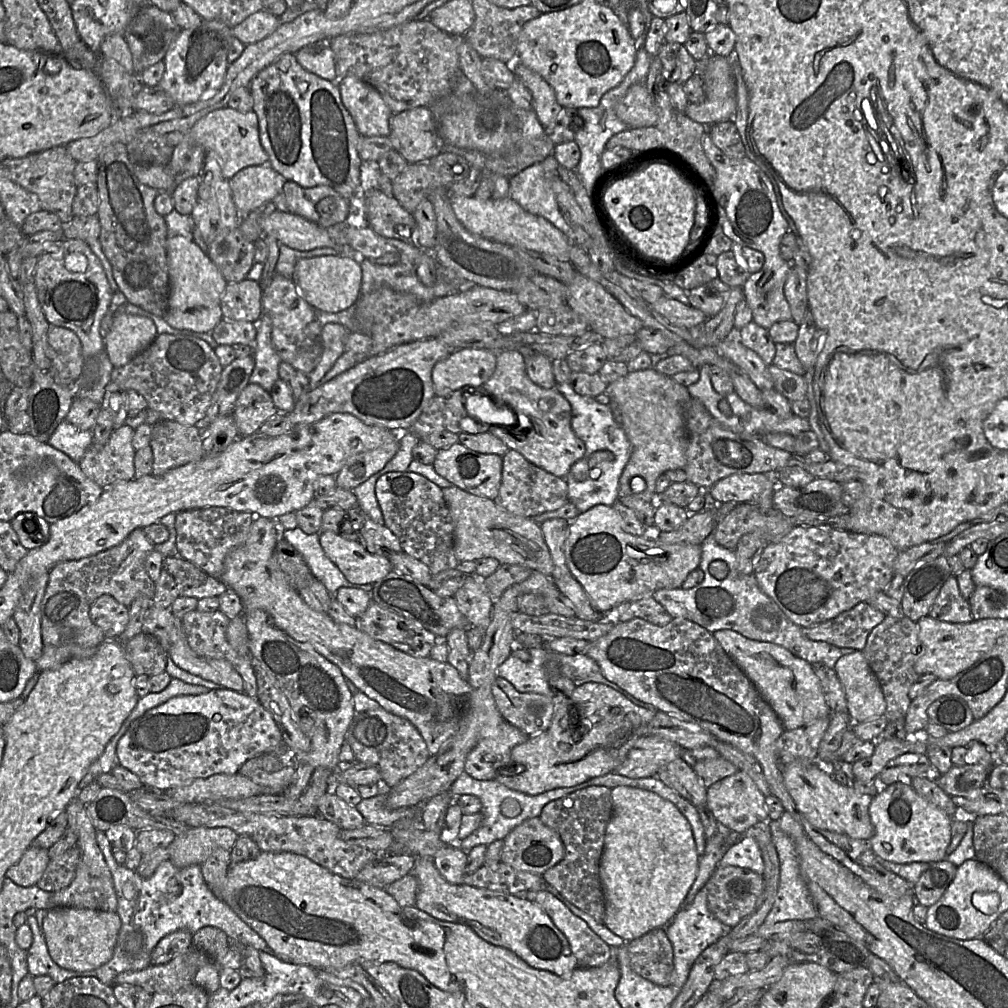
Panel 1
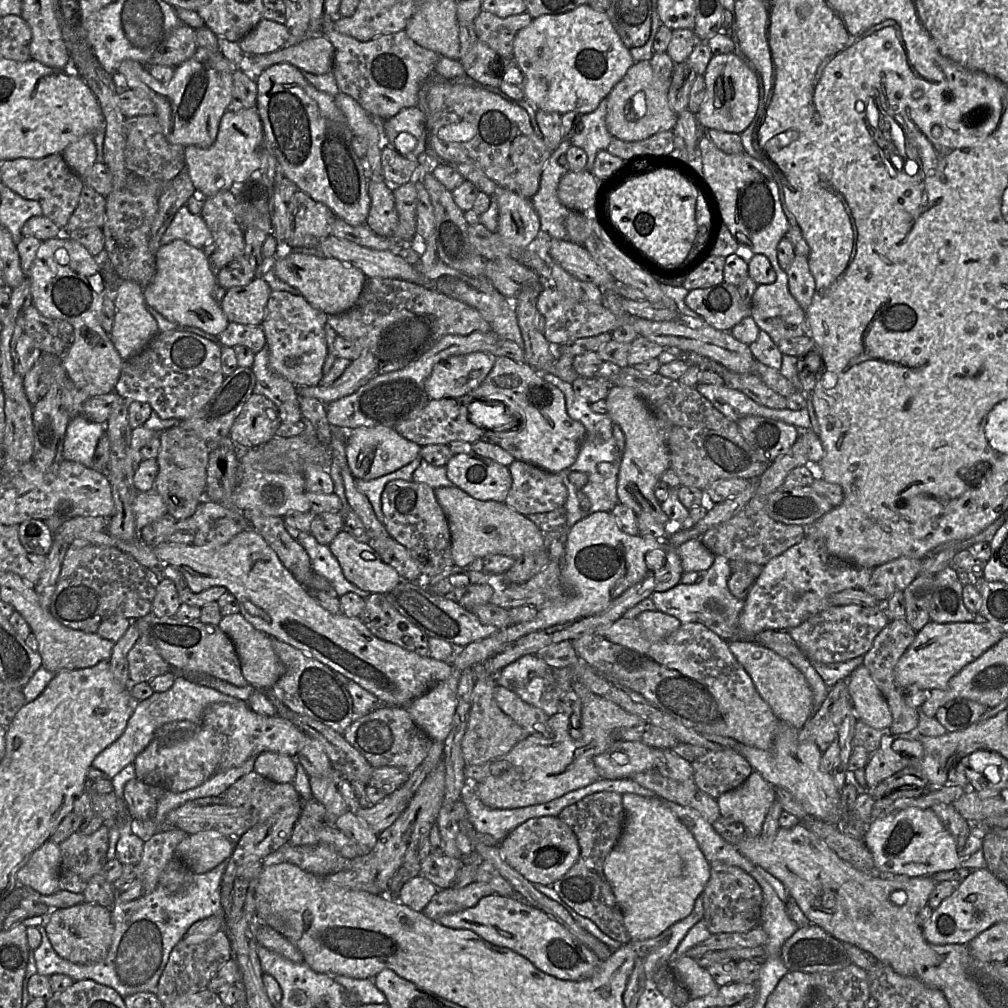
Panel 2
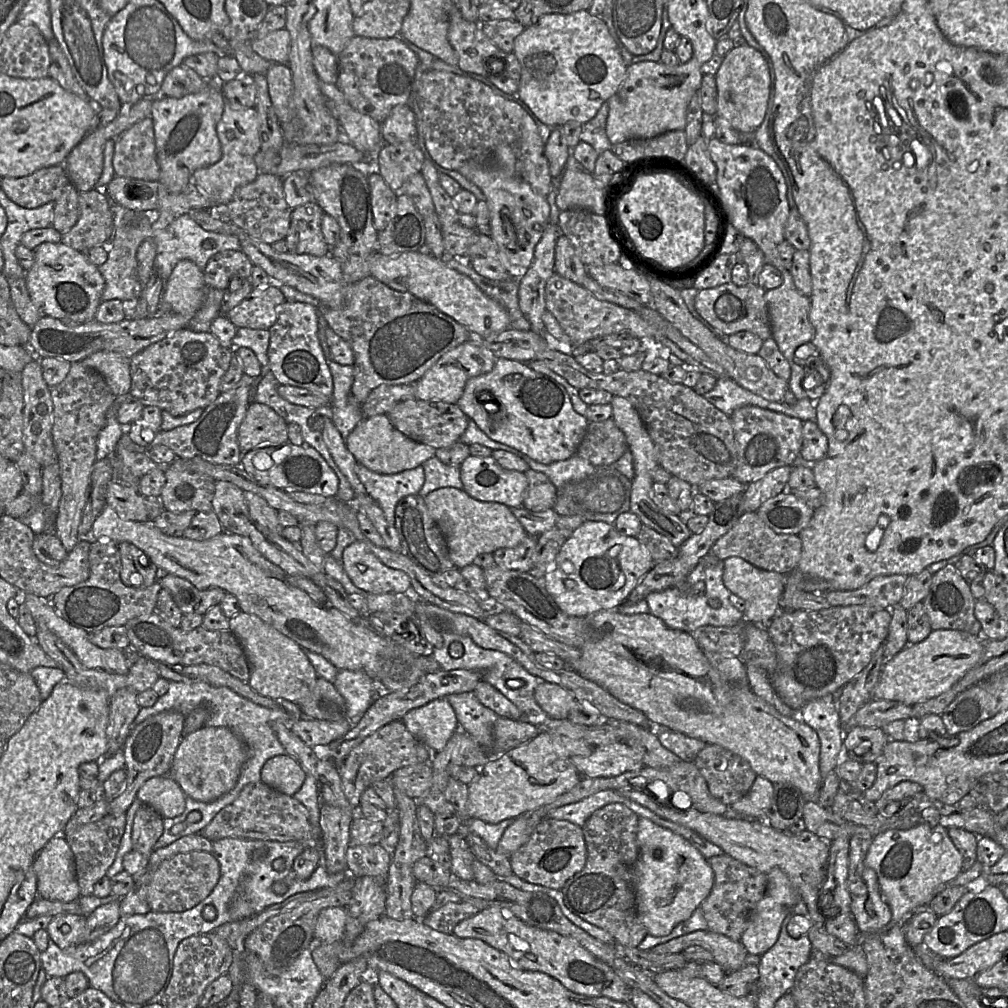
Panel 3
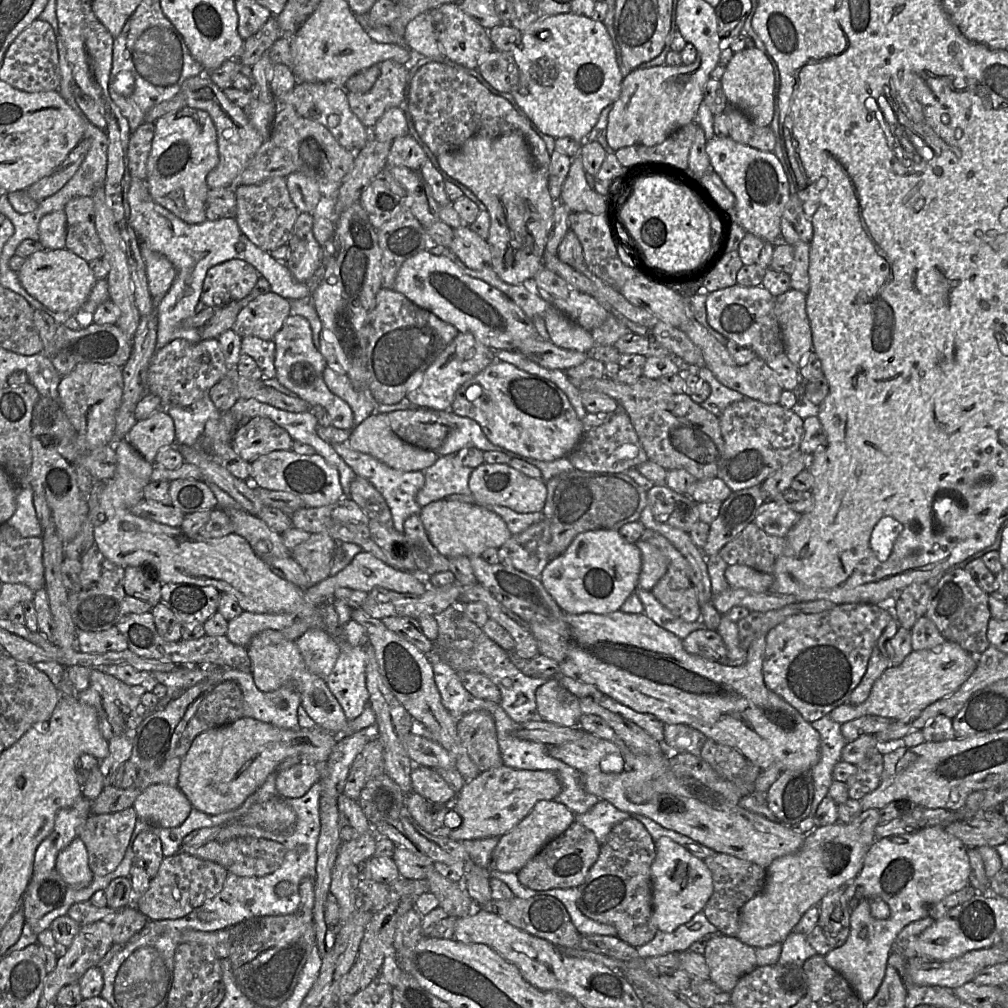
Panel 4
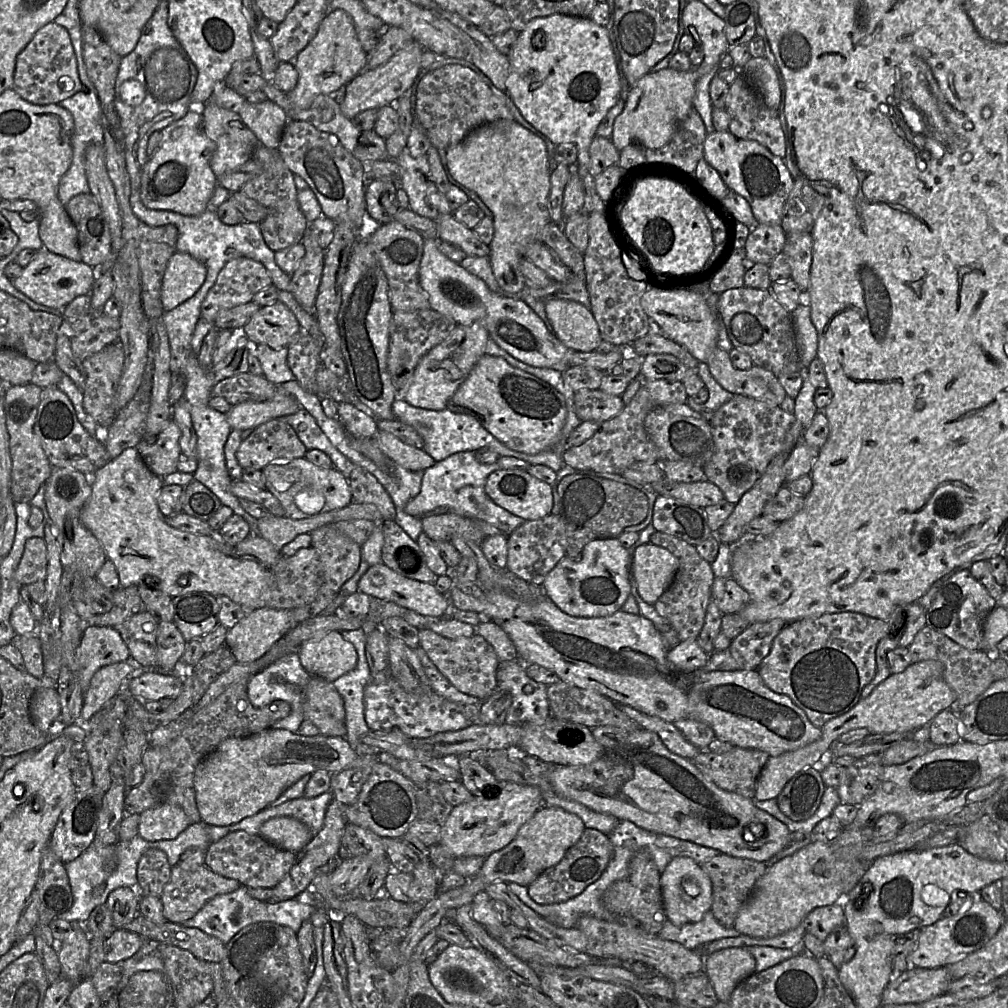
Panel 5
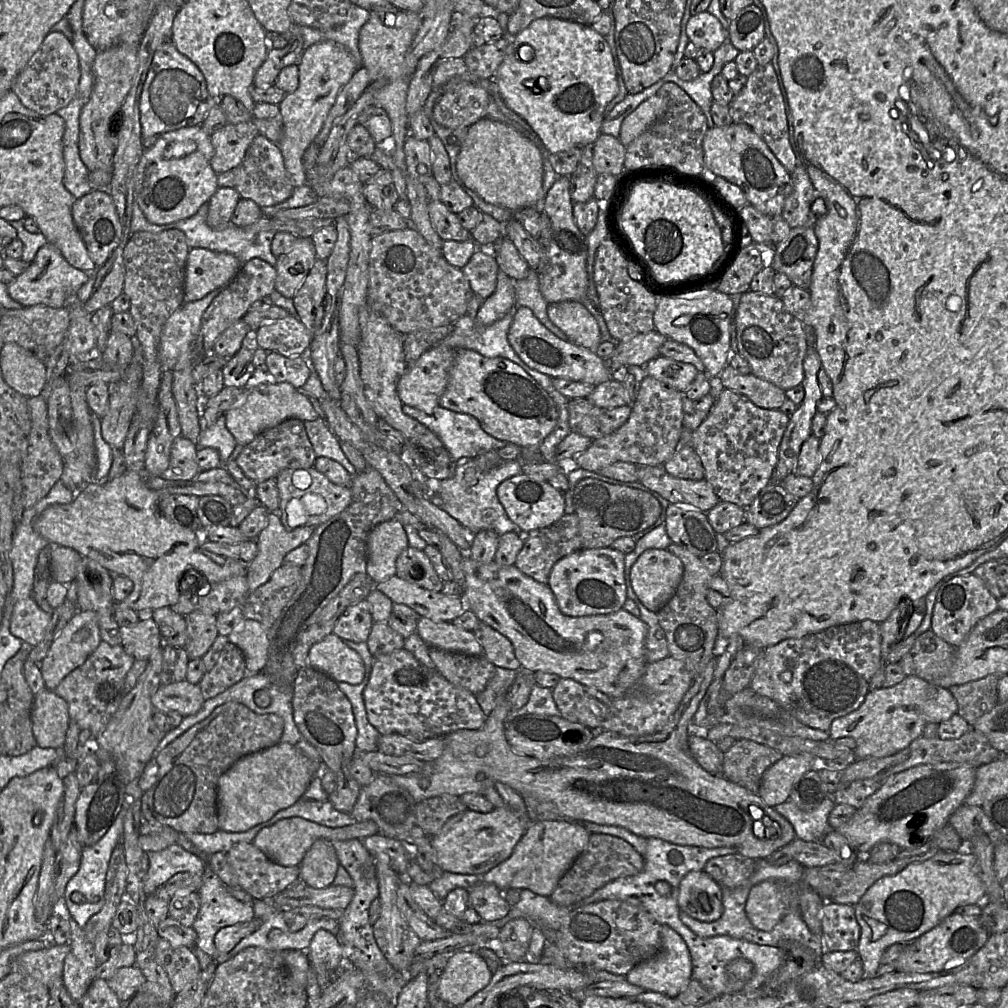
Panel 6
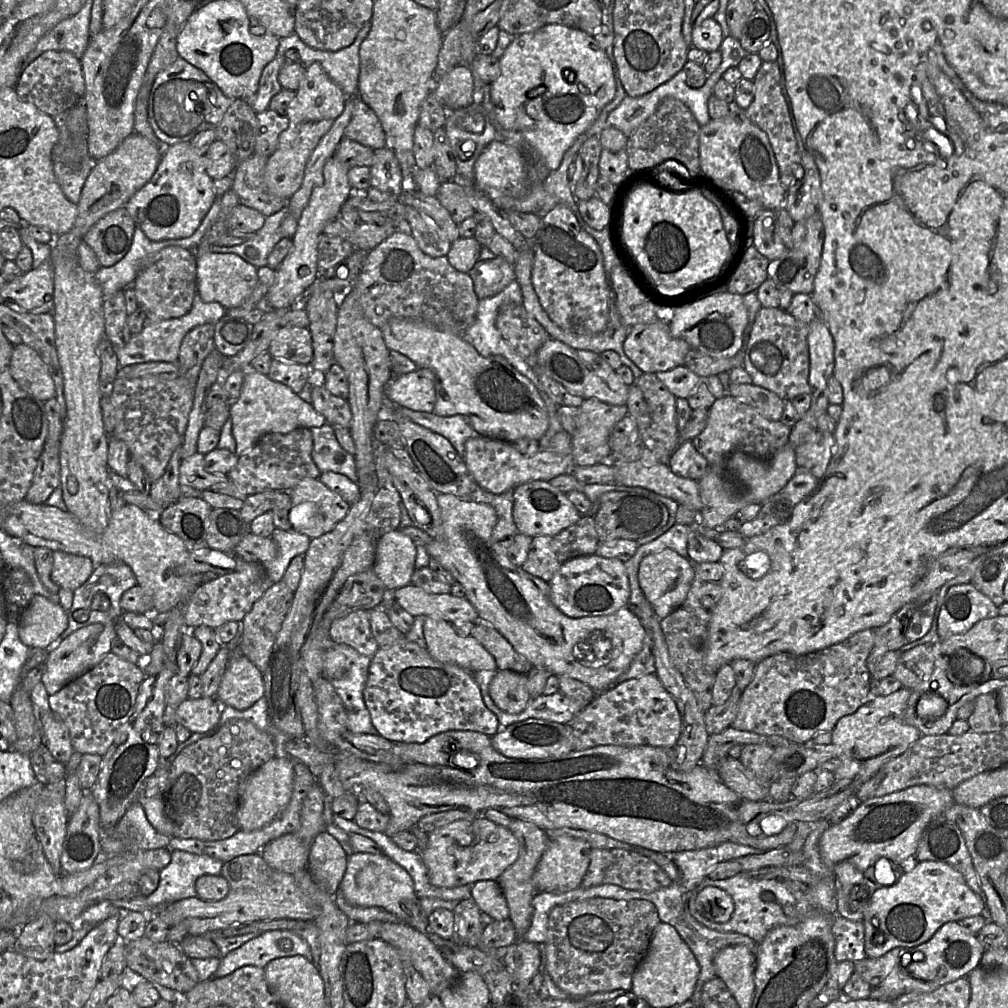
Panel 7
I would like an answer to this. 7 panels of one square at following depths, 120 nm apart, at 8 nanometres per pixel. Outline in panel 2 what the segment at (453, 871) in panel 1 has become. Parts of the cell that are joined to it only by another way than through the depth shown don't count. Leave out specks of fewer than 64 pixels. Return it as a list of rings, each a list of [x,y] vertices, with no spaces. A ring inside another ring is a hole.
[[[431,853],[422,861],[420,875],[433,882],[439,889],[450,888],[462,863],[463,859]]]

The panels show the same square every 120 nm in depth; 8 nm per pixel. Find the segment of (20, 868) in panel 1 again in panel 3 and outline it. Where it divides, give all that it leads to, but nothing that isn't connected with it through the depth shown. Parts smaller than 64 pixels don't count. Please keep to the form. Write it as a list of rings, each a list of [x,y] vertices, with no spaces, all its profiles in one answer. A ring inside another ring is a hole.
[[[65,836],[51,838],[34,858],[32,868],[37,877],[38,898],[71,902],[80,897],[74,855]]]

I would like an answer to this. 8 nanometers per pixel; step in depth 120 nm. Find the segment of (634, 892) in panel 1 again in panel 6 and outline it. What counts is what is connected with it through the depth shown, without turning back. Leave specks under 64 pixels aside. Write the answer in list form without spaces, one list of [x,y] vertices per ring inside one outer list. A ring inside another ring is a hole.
[[[691,871],[679,885],[678,906],[681,912],[702,921],[713,922],[723,913],[720,886],[704,871]]]

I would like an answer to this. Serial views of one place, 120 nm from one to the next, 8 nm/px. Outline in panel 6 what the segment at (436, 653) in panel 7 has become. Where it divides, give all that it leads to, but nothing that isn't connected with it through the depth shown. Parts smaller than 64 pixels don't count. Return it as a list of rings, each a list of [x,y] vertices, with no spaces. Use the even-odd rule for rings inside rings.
[[[420,617],[417,632],[431,648],[467,655],[483,655],[484,653],[472,631],[462,629],[452,622],[433,621]]]

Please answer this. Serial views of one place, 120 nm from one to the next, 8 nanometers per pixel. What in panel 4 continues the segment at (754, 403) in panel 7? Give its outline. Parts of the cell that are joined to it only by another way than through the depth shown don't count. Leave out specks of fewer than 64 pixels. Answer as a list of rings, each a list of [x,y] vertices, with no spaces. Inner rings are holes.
[[[695,318],[690,319],[686,324],[681,324],[679,329],[701,349],[705,366],[710,369],[721,384],[765,404],[779,403],[784,389],[778,380],[777,374],[769,367],[767,362],[756,357],[748,364],[737,365],[729,354],[727,347],[711,335]]]

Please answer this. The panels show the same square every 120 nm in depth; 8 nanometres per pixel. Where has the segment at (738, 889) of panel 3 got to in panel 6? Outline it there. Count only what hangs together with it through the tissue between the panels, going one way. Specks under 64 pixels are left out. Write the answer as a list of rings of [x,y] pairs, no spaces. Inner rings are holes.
[[[740,854],[710,859],[703,869],[720,887],[737,888],[747,882],[756,867],[756,860]]]

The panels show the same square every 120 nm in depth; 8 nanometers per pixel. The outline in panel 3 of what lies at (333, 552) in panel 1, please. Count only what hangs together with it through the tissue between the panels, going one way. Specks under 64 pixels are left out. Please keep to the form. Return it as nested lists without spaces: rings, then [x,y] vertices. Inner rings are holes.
[[[355,540],[344,549],[342,564],[353,584],[368,593],[385,594],[411,590],[409,576],[385,565],[362,541]]]

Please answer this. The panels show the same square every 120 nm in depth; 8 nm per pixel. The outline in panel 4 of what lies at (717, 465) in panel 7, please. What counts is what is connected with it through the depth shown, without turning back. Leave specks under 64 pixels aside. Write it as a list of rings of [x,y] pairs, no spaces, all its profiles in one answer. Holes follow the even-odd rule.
[[[746,397],[730,404],[719,417],[721,434],[724,440],[724,461],[717,473],[732,492],[761,484],[769,475],[781,468],[790,457],[800,451],[804,434],[804,419],[794,410],[785,409],[779,403],[765,404]]]

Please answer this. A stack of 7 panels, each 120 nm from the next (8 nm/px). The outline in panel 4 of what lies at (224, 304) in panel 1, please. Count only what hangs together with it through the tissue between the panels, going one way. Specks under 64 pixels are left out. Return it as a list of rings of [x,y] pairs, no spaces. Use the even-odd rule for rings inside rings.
[[[270,291],[247,302],[239,311],[233,330],[241,337],[272,340],[291,314],[288,299]]]

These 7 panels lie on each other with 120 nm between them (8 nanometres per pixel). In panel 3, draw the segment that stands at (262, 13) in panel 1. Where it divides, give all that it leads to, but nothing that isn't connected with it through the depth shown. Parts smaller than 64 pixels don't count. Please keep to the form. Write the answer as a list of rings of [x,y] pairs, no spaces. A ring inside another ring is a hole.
[[[285,28],[270,32],[261,39],[251,39],[249,44],[253,51],[266,60],[288,65],[290,34]]]

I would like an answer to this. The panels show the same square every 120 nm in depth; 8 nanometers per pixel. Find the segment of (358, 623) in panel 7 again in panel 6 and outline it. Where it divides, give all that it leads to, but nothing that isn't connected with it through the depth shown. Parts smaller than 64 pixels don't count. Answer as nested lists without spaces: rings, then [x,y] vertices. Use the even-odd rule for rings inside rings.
[[[363,600],[346,609],[337,620],[333,633],[343,641],[367,642],[373,623],[370,604]]]

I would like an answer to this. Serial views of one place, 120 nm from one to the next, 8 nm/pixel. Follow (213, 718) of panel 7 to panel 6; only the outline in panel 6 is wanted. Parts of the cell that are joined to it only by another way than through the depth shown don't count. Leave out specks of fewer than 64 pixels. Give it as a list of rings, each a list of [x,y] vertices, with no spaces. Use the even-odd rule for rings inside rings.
[[[186,679],[168,685],[161,684],[152,696],[155,709],[164,714],[176,711],[183,717],[197,714],[205,701],[199,686]]]

